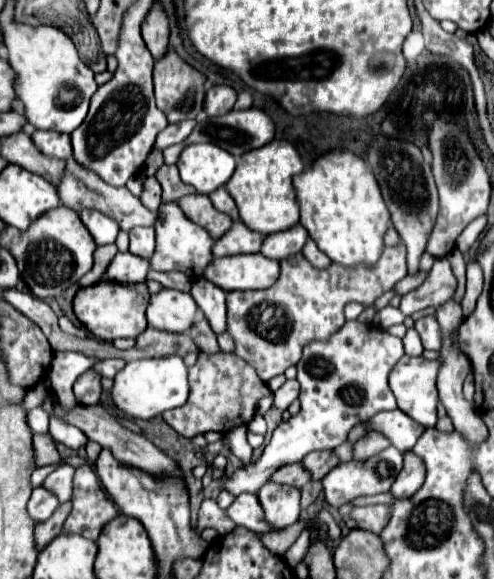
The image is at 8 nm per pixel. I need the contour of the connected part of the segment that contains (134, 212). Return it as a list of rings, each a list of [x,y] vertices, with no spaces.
[[[74,158],[66,160],[66,172],[64,172],[62,184],[58,186],[58,196],[60,196],[64,206],[70,206],[76,212],[82,212],[86,208],[94,208],[94,210],[100,210],[100,212],[108,214],[112,220],[118,222],[118,226],[124,232],[128,232],[128,230],[132,230],[136,226],[154,226],[154,222],[156,222],[156,214],[146,210],[142,206],[142,202],[126,186],[114,188],[114,186],[106,184],[104,180],[100,180],[96,176],[96,172],[88,170],[86,166],[80,166]]]

